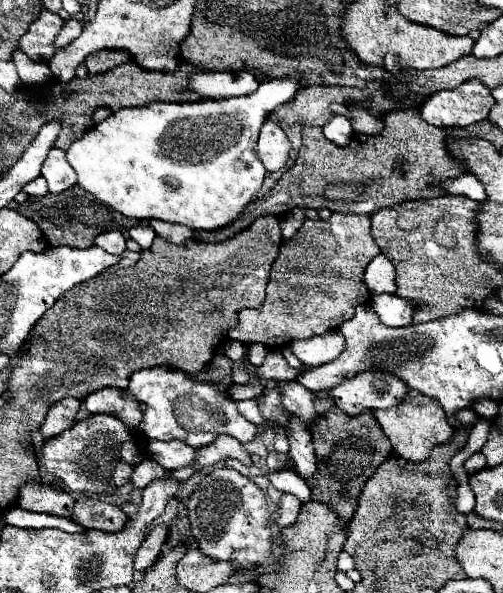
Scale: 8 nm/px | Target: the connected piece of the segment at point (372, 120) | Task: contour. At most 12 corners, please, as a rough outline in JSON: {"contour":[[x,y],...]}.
{"contour":[[350,103],[356,133],[382,133],[384,119],[374,117],[368,103]]}

